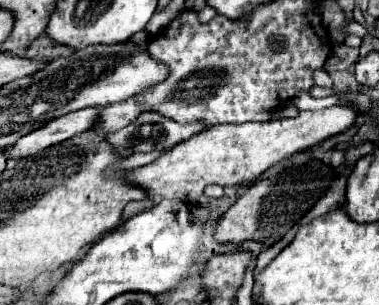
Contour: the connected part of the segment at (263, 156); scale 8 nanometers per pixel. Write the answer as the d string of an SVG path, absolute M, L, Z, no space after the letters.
M335 104L319 112L299 112L295 118L211 126L173 146L153 164L135 168L127 174L127 178L129 182L145 188L155 200L179 198L183 202L193 202L203 194L203 188L207 184L235 186L247 180L259 180L277 162L297 152L309 150L341 132L347 132L359 116L361 110L357 110L355 106Z

